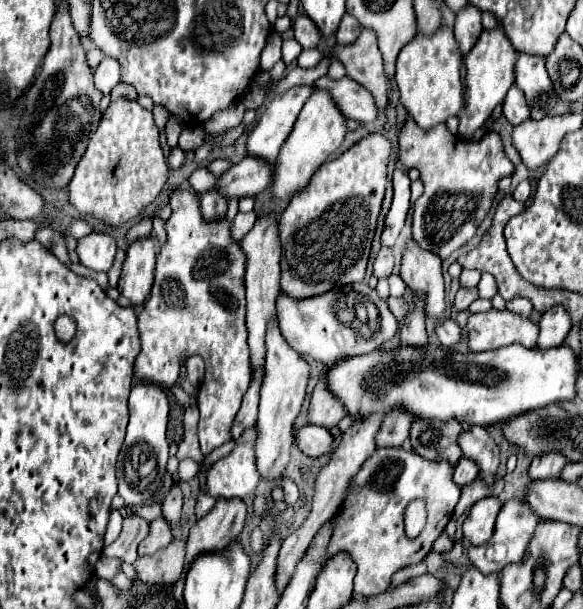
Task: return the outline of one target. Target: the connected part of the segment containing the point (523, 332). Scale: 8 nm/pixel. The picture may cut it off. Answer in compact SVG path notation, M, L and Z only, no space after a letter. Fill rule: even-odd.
M489 310L483 314L471 314L467 322L471 352L497 350L513 342L533 348L537 344L539 328L531 318L509 310Z

